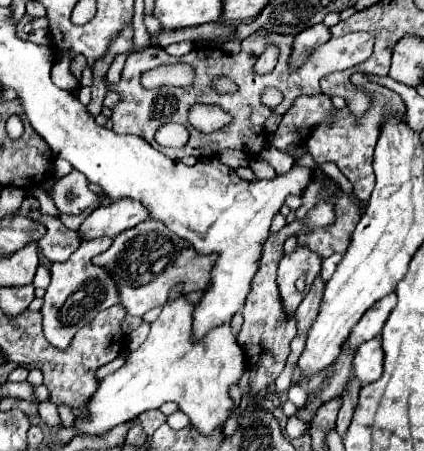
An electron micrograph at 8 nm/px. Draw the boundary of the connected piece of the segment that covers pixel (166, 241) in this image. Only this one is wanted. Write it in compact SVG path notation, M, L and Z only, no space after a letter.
M147 219L129 231L119 233L113 245L93 259L97 265L111 269L117 277L117 287L121 289L121 303L129 315L145 315L153 307L163 307L167 293L177 283L183 283L183 293L207 289L211 283L211 269L217 261L217 253L197 253L187 239L177 237L165 223L157 219Z

